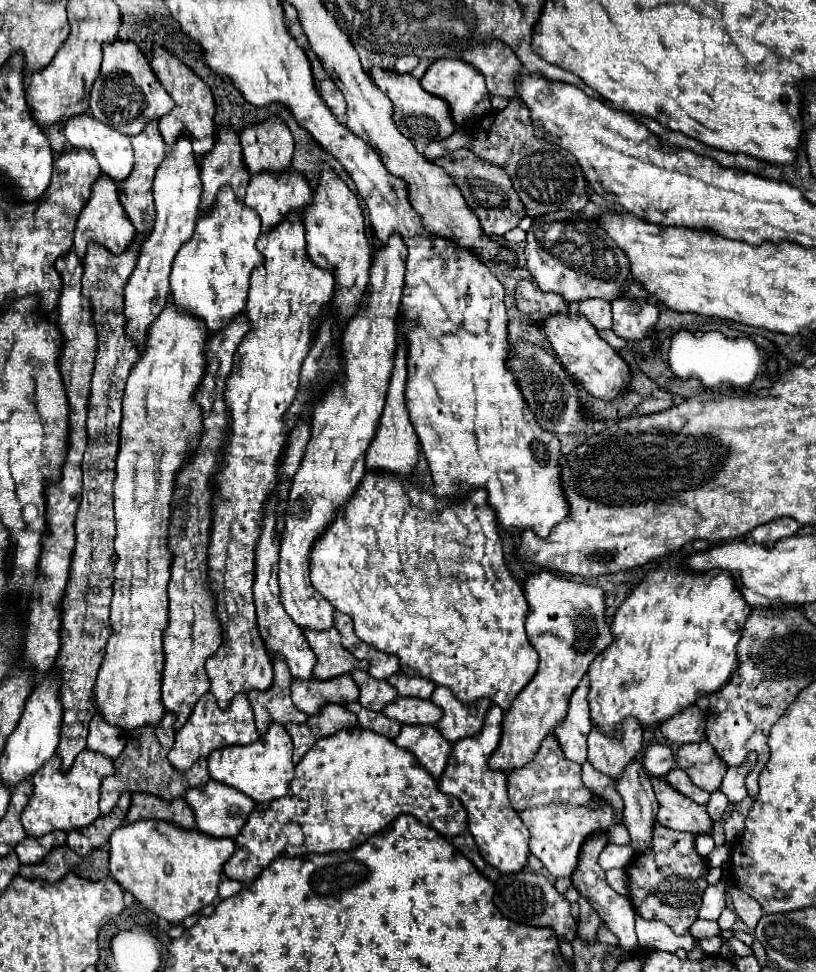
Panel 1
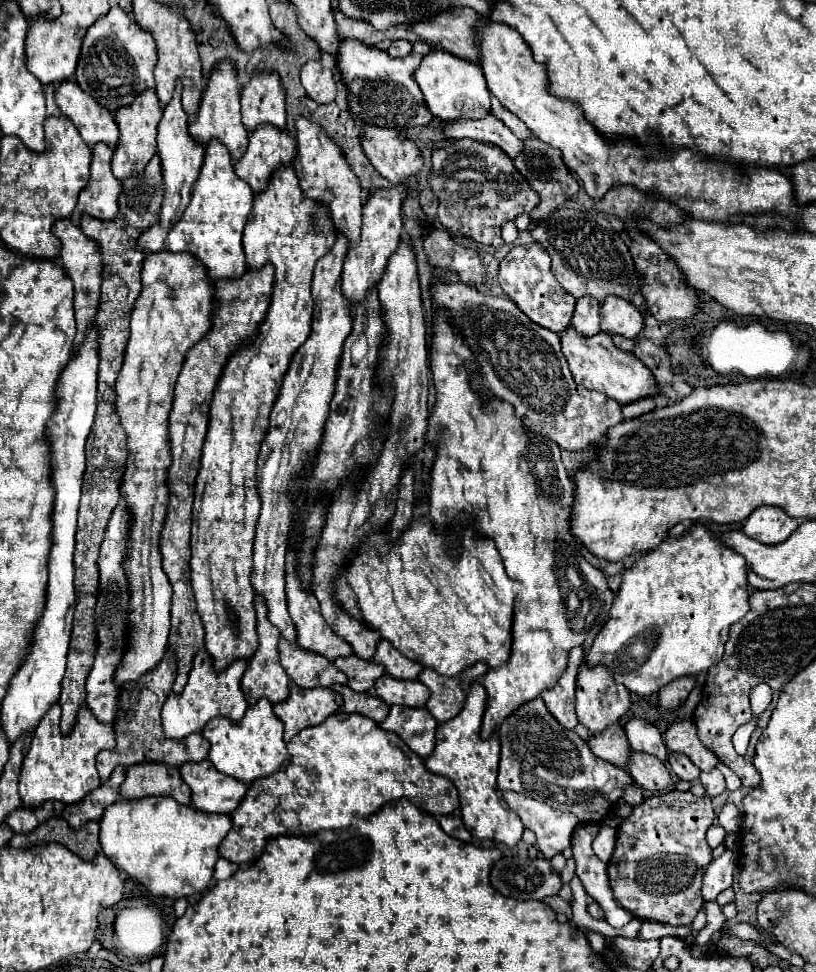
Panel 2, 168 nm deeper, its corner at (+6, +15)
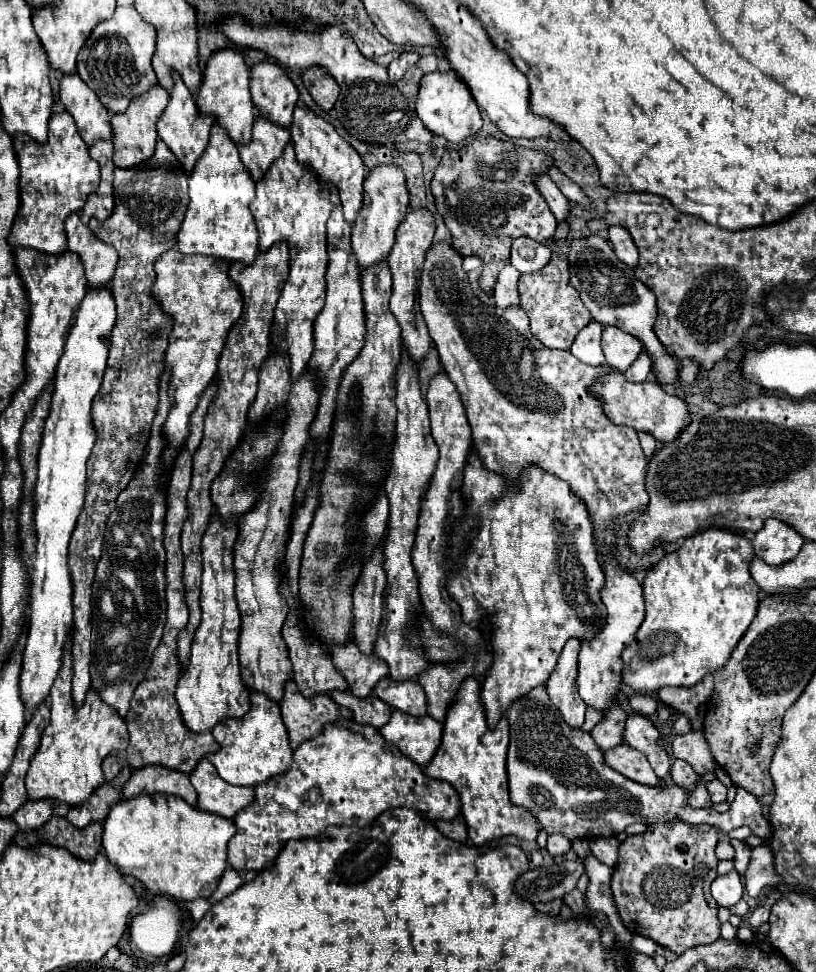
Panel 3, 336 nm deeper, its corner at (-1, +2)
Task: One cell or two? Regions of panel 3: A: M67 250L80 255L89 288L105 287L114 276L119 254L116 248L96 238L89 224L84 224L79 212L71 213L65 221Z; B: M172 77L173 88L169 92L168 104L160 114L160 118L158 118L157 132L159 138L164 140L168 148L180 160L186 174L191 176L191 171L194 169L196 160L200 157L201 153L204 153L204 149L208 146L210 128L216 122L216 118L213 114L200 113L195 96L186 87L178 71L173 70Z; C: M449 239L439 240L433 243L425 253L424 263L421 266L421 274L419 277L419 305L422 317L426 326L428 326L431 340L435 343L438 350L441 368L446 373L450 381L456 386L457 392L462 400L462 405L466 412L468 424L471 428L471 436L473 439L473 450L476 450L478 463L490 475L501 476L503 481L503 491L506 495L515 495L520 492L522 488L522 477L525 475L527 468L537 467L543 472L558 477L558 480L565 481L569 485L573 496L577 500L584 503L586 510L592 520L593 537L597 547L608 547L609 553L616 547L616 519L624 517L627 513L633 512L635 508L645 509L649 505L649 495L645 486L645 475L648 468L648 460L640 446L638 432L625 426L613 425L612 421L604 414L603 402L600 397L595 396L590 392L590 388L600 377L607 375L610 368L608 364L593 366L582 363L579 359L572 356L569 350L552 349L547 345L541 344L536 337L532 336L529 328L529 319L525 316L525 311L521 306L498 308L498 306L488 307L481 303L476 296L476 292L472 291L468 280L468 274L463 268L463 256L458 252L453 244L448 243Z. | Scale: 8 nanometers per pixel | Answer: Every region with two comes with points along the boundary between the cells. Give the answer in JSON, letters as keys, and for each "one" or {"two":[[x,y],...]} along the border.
{"A":"one","B":"one","C":"one"}

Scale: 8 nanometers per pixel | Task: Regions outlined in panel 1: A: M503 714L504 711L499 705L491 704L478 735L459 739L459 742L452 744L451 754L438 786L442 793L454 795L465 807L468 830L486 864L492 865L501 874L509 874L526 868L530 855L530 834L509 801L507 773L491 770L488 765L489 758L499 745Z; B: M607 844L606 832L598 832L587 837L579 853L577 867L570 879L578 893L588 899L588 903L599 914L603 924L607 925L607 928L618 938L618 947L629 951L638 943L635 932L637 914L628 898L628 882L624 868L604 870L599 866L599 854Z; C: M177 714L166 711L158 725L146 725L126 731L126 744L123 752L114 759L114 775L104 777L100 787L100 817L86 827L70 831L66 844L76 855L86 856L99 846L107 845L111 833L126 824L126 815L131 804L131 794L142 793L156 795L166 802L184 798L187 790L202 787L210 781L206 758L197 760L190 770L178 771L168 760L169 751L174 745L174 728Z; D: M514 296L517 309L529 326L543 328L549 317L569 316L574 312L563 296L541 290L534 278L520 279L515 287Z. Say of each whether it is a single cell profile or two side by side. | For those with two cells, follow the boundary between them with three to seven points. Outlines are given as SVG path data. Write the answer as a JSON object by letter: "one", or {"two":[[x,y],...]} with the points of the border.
{"A":"one","B":{"two":[[606,870],[606,882],[620,894],[627,897]]},"C":{"two":[[131,793],[125,791],[118,798],[114,806],[106,814],[100,816]]},"D":"one"}

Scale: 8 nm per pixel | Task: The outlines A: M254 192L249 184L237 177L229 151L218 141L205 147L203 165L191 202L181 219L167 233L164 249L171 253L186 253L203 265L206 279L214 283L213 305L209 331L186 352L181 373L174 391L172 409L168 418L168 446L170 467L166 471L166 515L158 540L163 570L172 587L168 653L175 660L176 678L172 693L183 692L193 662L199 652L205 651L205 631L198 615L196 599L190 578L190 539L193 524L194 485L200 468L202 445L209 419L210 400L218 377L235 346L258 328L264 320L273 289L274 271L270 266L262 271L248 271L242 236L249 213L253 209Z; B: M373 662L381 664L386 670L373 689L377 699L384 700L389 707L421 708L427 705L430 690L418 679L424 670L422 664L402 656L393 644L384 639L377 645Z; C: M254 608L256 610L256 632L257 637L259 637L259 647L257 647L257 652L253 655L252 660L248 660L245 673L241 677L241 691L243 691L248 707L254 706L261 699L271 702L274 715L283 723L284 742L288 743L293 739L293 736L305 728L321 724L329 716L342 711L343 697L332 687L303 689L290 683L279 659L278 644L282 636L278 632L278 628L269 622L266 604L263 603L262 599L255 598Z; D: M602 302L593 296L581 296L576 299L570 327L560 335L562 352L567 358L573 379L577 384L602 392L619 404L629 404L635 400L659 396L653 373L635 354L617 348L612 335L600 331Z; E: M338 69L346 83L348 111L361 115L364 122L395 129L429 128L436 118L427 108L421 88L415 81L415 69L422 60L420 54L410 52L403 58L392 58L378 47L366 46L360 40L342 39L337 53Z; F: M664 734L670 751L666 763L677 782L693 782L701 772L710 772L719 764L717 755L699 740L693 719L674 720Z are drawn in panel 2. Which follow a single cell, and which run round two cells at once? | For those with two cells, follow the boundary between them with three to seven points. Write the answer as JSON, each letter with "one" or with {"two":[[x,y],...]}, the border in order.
{"A":{"two":[[248,271],[239,278],[222,278],[214,283]]},"B":{"two":[[386,673],[399,679],[417,679]]},"C":{"two":[[290,683],[288,696],[283,701],[273,705]]},"D":{"two":[[570,327],[585,335],[593,335],[600,331]]},"E":"one","F":{"two":[[670,752],[682,753],[701,771]]}}

